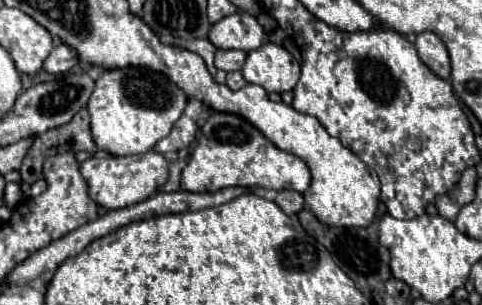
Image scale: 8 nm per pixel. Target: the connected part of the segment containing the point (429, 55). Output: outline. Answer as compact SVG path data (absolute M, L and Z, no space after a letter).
M422 32L416 40L416 50L420 60L440 78L450 78L450 58L442 40L434 32Z

